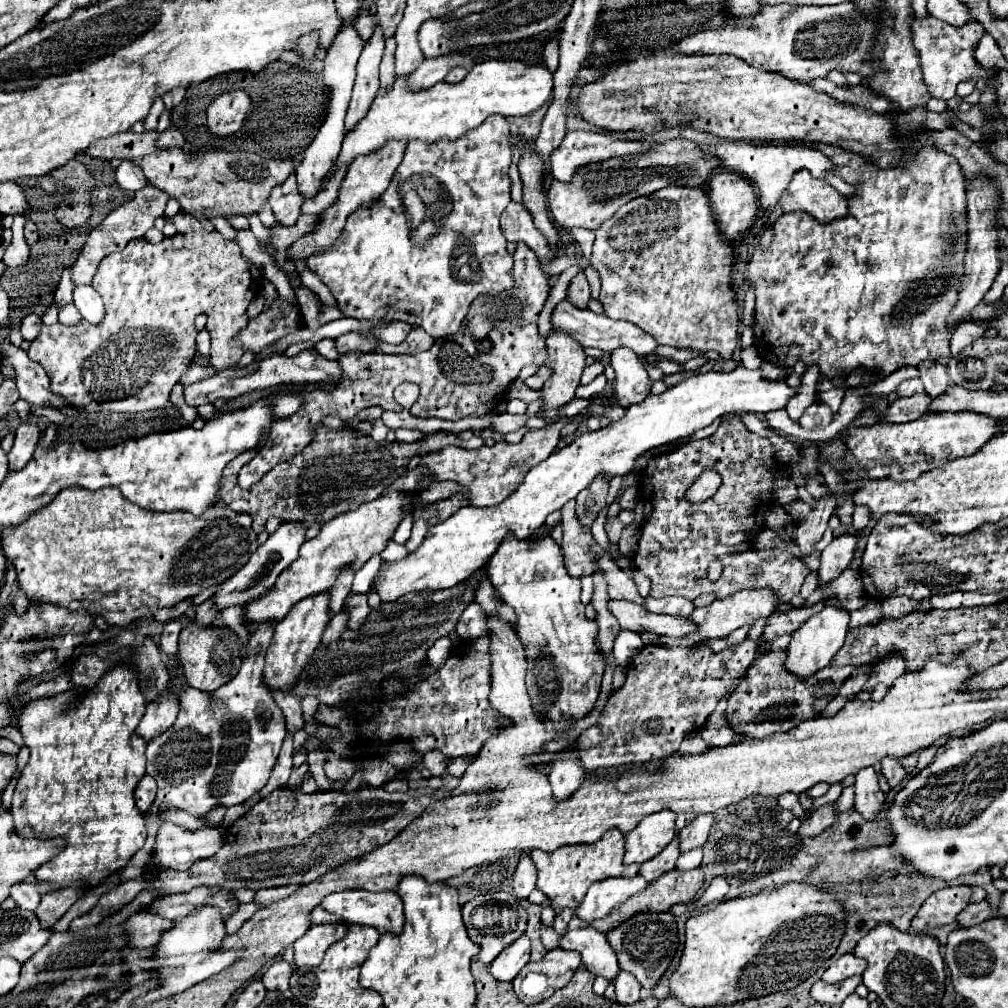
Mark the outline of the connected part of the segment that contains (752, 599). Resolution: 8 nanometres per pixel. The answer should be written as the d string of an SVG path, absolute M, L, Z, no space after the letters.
M768 588L740 590L724 600L714 600L706 606L708 614L696 622L698 638L724 638L740 626L752 624L758 618L768 618L778 606L778 600Z

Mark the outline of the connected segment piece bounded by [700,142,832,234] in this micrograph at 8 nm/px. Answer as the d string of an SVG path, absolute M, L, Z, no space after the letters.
M720 142L720 144L700 144L702 150L714 154L720 158L722 166L728 168L730 172L738 172L742 174L744 178L750 178L756 188L760 188L760 216L758 220L754 222L752 226L752 232L758 234L760 228L764 226L764 210L772 210L776 204L778 204L778 198L782 194L782 190L786 190L792 174L796 170L802 170L802 168L808 168L812 172L812 176L816 178L822 178L824 172L828 172L832 168L832 162L816 148L808 148L804 144L796 144L796 146L788 146L788 144L778 144L778 146L754 146L754 144L748 144L748 142Z

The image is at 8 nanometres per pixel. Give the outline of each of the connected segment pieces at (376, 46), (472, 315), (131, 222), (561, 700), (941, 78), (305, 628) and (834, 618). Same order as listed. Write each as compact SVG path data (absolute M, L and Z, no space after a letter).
M374 26L374 34L368 38L358 60L358 76L356 76L350 108L346 114L346 128L344 128L346 132L368 112L378 92L378 86L380 86L378 66L380 66L382 52L384 52L384 34L382 30L378 30L378 26Z
M522 242L516 246L516 252L514 252L512 276L514 276L514 290L506 290L506 294L478 296L472 302L470 312L466 316L466 324L462 326L462 330L456 336L452 336L452 342L456 342L458 346L456 344L446 344L442 340L436 340L430 350L420 352L420 354L376 354L376 352L358 354L358 352L350 352L350 354L344 354L344 356L338 358L338 364L342 368L342 378L332 388L280 390L280 392L276 392L274 396L292 394L292 396L302 398L302 406L290 418L280 418L280 420L272 422L268 442L238 472L238 484L240 484L240 488L254 486L276 464L286 462L294 454L302 452L314 440L314 426L320 426L324 416L338 416L342 420L352 420L362 408L370 408L370 406L380 406L382 410L400 412L402 406L394 402L392 392L402 382L414 382L414 384L420 386L418 402L414 402L414 406L410 408L410 414L414 414L414 416L420 416L420 418L442 418L442 420L460 420L460 418L468 418L468 416L490 414L494 410L494 406L498 404L498 400L504 396L506 388L516 380L516 376L520 374L520 370L524 366L528 366L528 364L542 366L546 362L546 342L544 342L544 338L540 336L540 330L538 330L538 314L542 312L544 302L546 302L546 298L550 294L550 284L548 284L548 276L538 268L534 250L530 250Z
M146 184L144 188L140 188L132 200L124 202L122 206L118 206L114 212L110 212L104 222L100 226L96 226L90 236L88 236L88 242L84 244L78 260L74 262L72 266L72 280L74 284L90 284L96 270L98 270L98 264L102 262L102 258L106 258L108 254L114 254L114 252L122 252L124 246L130 242L130 240L136 240L136 238L142 238L144 232L154 226L154 220L158 216L164 214L164 208L166 208L166 202L168 202L168 194L158 190L154 184Z
M508 534L502 540L502 546L498 546L496 554L490 558L484 572L488 574L500 600L512 606L516 612L514 630L526 650L526 684L528 694L532 698L532 706L542 718L554 722L556 734L562 734L566 718L582 718L594 708L594 702L600 694L600 680L604 672L602 658L594 644L598 626L594 620L588 620L584 616L584 604L580 602L580 578L568 574L568 570L562 564L562 550L550 534L534 534L524 540Z
M928 16L924 20L916 18L912 26L912 34L914 34L914 46L920 52L920 66L922 66L924 82L928 84L930 96L950 100L956 96L958 82L985 79L988 76L988 70L980 68L974 58L974 48L980 42L980 38L986 34L980 22L972 20L962 28L954 28L946 22L936 20L934 16Z
M314 594L314 598L304 598L302 602L294 604L290 608L290 612L286 614L286 618L282 618L282 622L276 624L274 628L274 638L270 642L268 654L266 654L266 684L270 688L280 688L280 690L288 690L300 676L300 670L304 668L304 664L310 660L312 652L316 650L316 646L320 644L322 632L330 622L330 604L328 604L328 596L326 594Z
M826 606L822 612L810 616L794 634L788 646L788 658L786 658L786 670L790 670L792 674L800 676L800 678L808 678L812 676L816 670L824 668L830 664L832 656L842 648L846 632L848 632L848 622L850 622L850 614L844 608L836 608L836 606Z

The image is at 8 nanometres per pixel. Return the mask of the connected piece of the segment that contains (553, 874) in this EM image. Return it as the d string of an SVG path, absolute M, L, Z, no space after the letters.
M610 828L598 842L592 844L570 844L562 846L554 852L544 850L532 850L530 858L538 870L538 882L536 886L550 898L554 908L574 908L586 894L588 886L610 878L610 876L626 876L634 878L638 874L640 866L626 866L622 862L624 856L624 834L618 828Z

